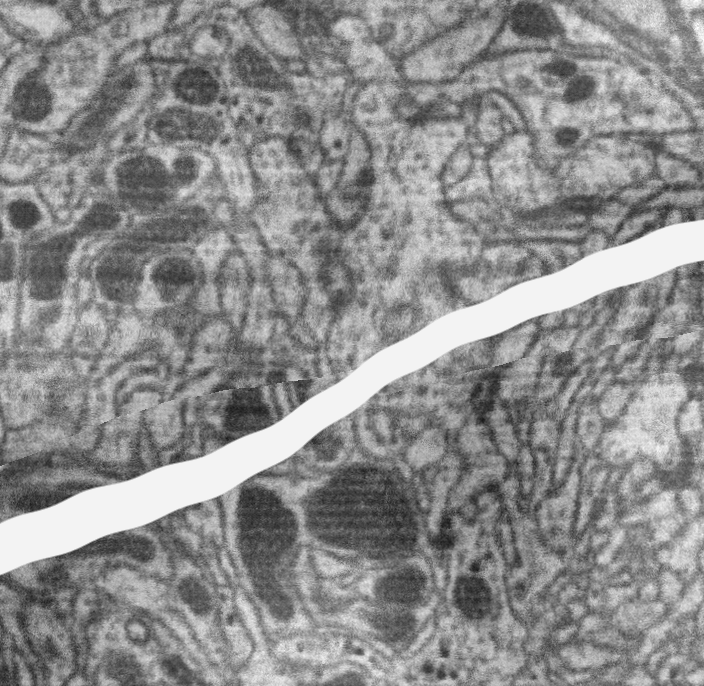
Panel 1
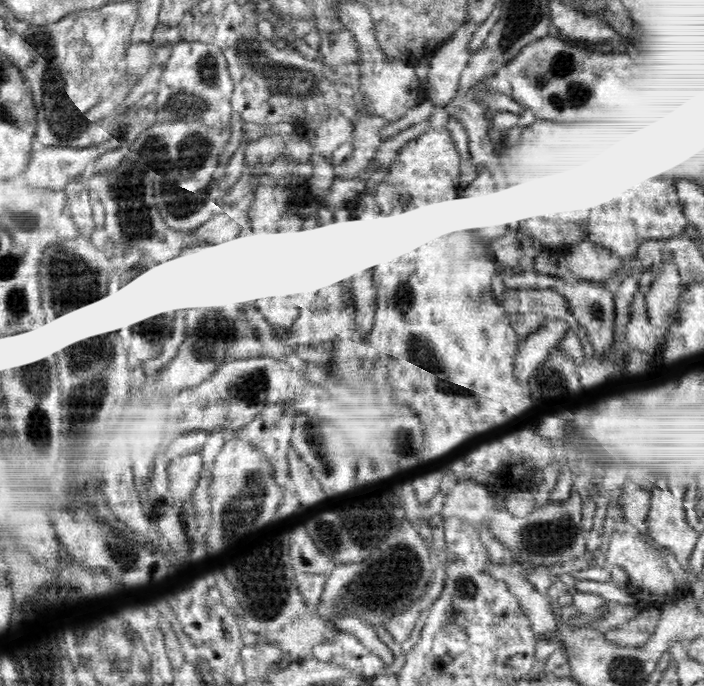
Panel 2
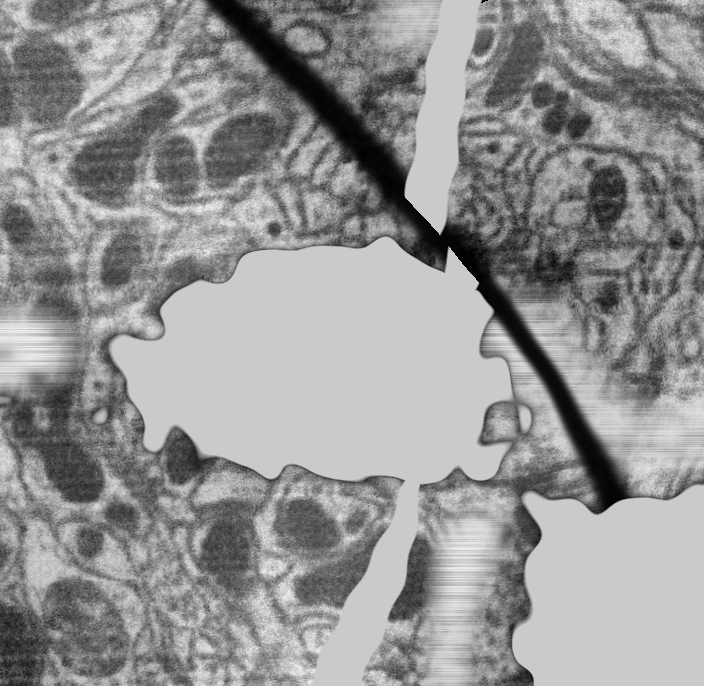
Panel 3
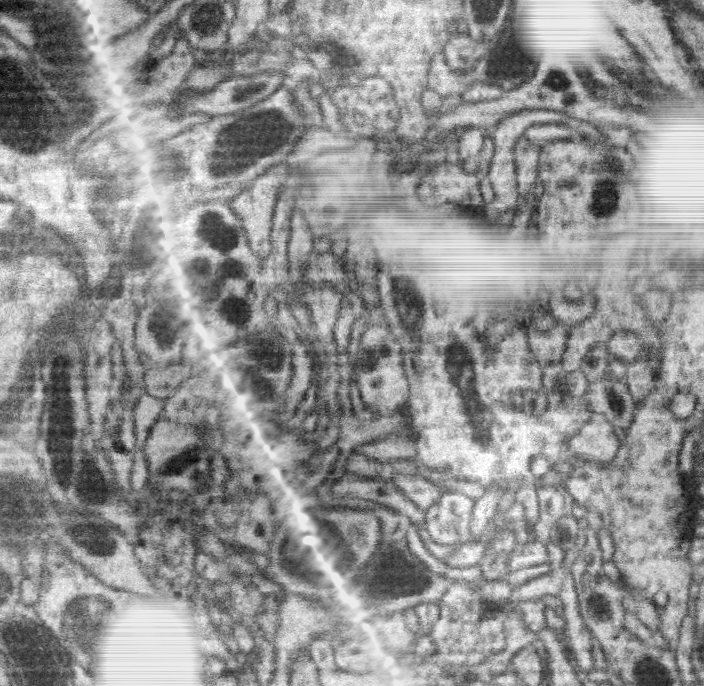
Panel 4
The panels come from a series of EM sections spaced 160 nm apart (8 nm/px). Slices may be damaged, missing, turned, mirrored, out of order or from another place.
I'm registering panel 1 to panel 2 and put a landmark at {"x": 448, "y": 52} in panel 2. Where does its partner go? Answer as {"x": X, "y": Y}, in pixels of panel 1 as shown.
{"x": 444, "y": 52}

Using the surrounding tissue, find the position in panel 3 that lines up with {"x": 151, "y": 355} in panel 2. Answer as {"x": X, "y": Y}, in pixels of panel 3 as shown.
{"x": 120, "y": 302}

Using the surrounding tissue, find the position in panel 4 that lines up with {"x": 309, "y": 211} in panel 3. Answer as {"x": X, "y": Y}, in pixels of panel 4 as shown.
{"x": 288, "y": 221}

